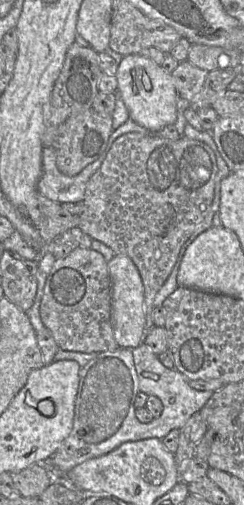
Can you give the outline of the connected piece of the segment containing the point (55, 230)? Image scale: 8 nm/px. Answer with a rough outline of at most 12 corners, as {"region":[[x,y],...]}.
{"region":[[38,195],[43,220],[36,228],[50,243],[72,228],[80,216],[64,215],[61,204]]}

